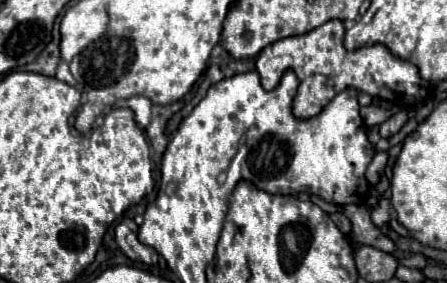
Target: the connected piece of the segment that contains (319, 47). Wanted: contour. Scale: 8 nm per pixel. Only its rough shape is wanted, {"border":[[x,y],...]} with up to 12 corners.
{"border":[[331,19],[267,45],[263,89],[293,69],[293,113],[315,117],[348,87],[395,104],[429,95],[417,67],[377,43],[345,51]]}

